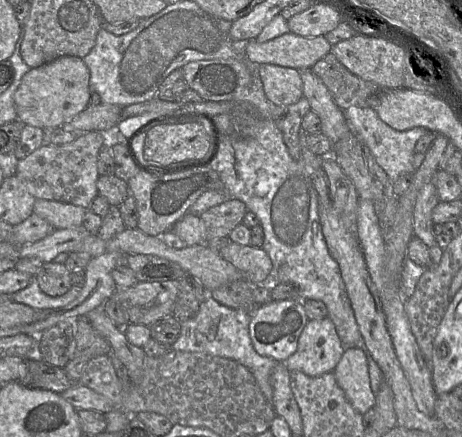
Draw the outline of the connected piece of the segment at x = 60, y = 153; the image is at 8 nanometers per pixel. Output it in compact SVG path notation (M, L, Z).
M90 131L64 145L44 143L27 157L18 161L16 176L24 182L36 199L53 200L89 208L92 200L99 195L97 163L100 149L105 145L104 133Z

